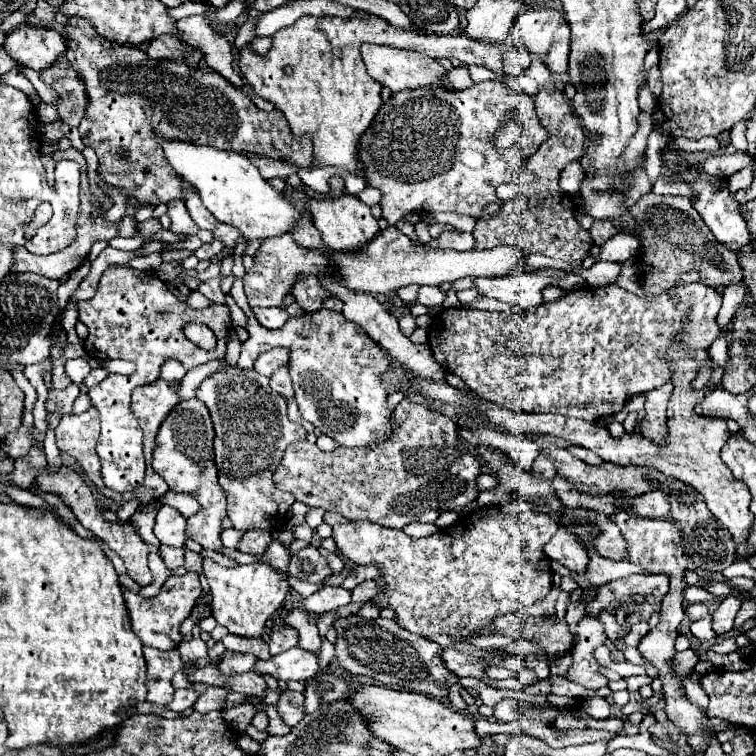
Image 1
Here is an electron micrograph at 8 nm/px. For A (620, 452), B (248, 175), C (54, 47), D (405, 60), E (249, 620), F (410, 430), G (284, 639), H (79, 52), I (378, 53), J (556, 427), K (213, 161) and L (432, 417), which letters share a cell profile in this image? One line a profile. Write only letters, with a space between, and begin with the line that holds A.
A J
B K
C
D I
E
F L
G
H

